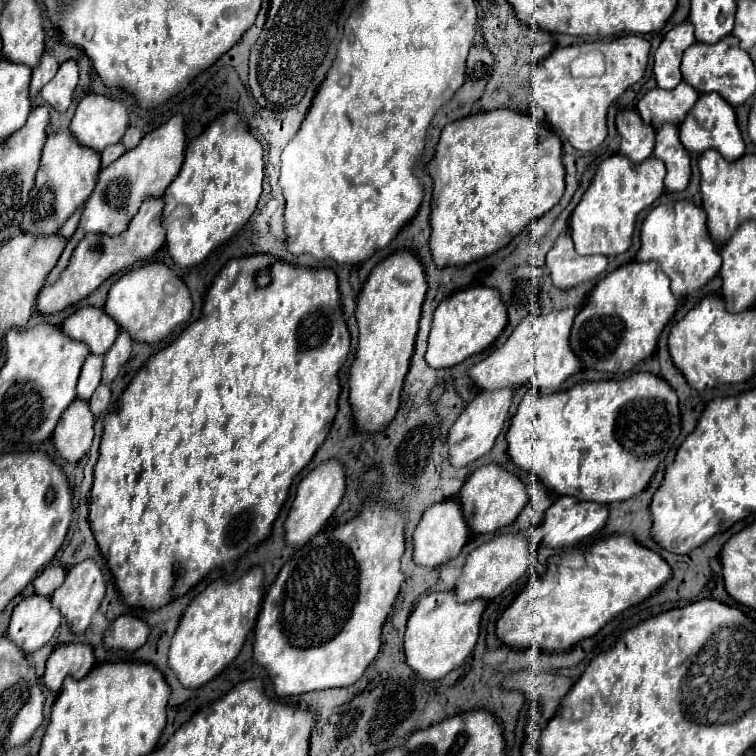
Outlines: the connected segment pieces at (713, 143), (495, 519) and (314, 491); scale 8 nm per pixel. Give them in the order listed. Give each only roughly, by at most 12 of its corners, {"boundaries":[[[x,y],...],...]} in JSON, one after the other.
{"boundaries":[[[718,93],[700,95],[680,125],[688,151],[744,155],[736,113]],[[498,463],[476,469],[460,491],[472,533],[510,525],[526,485]],[[328,459],[298,483],[286,543],[312,539],[340,505],[344,467]]]}

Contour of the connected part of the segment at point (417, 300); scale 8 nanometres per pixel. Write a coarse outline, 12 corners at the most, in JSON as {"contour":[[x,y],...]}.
{"contour":[[410,249],[356,301],[350,403],[362,431],[398,411],[428,281]]}

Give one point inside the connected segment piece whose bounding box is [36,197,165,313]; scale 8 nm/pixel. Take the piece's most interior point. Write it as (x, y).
(96, 258)

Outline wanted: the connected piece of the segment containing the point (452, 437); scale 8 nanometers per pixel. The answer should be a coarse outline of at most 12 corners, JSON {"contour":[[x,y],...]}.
{"contour":[[512,389],[480,391],[448,435],[450,463],[486,455],[500,435]]}

